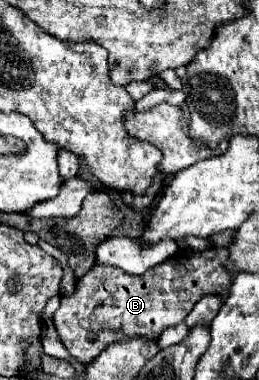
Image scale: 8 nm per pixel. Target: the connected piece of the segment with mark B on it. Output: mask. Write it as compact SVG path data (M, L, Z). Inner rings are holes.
M207 248L203 252L181 252L165 260L165 264L159 264L157 268L151 268L149 272L141 276L131 276L117 266L97 264L81 280L77 280L77 292L73 296L61 298L61 306L53 316L59 338L65 344L67 352L81 364L91 364L103 352L103 348L123 338L139 336L147 340L157 340L165 328L181 324L185 316L191 312L191 308L203 296L225 294L229 290L229 286L235 280L237 270L229 268L227 258L229 258L227 248Z

